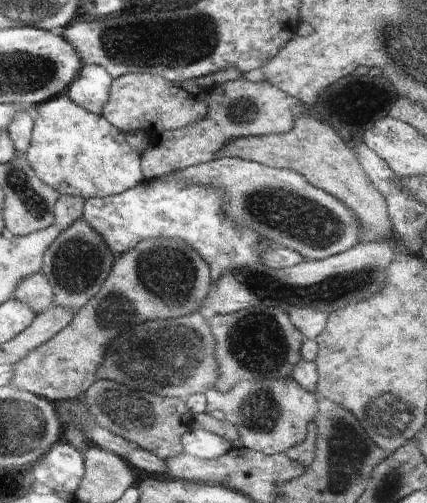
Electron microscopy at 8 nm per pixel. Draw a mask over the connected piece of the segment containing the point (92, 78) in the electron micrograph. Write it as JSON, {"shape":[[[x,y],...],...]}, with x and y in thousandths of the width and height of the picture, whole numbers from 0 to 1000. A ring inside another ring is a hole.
{"shape":[[[192,129],[183,153],[152,187],[199,219],[237,229],[262,159],[262,151],[239,131]]]}

